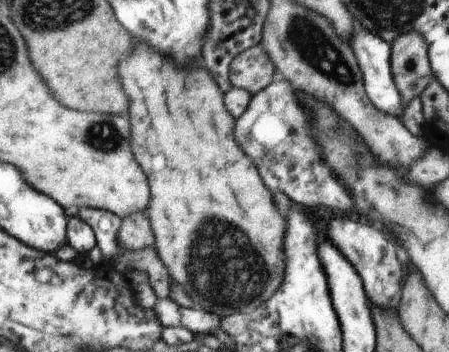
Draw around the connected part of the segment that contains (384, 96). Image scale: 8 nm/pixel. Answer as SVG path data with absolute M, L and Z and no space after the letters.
M355 32L351 38L351 50L357 58L357 64L361 68L361 80L363 80L363 88L365 88L365 96L369 98L369 102L383 114L393 116L393 118L401 118L403 106L401 106L401 98L399 90L395 86L395 79L392 77L391 70L391 48L383 40L380 40L376 34L369 32Z

